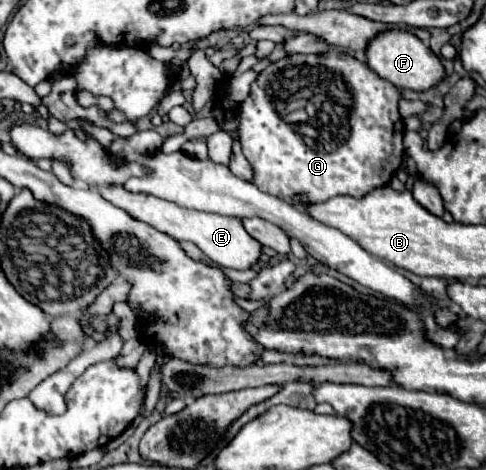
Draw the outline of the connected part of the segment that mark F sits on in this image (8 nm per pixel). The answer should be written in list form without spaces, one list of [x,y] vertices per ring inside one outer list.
[[[383,31],[379,33],[367,47],[367,65],[383,79],[393,83],[399,89],[411,89],[411,91],[427,91],[435,87],[441,79],[445,79],[445,67],[441,59],[413,33],[409,31]]]

